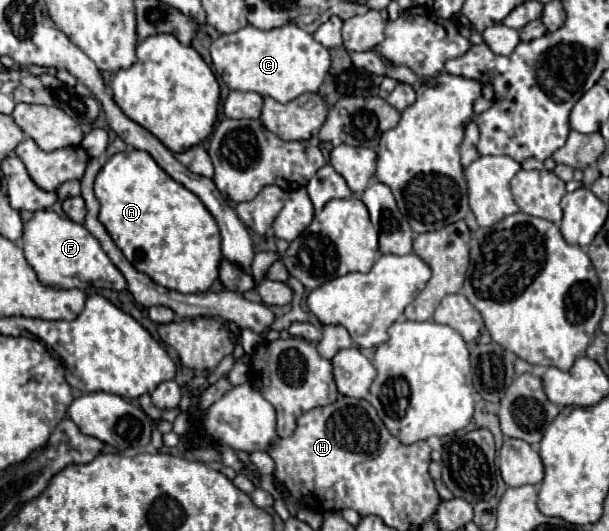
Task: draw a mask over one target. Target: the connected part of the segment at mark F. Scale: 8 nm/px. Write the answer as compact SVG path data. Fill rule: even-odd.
M37 211L35 217L25 223L23 251L39 281L47 287L85 291L95 285L109 285L115 291L127 291L123 273L107 257L101 243L83 225L63 219L53 211Z

